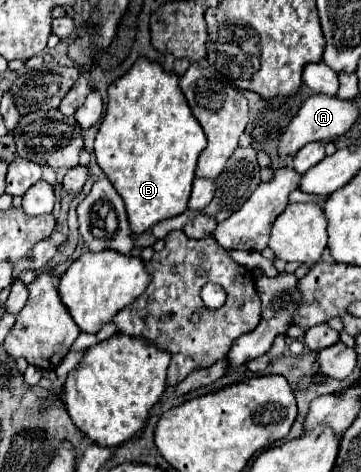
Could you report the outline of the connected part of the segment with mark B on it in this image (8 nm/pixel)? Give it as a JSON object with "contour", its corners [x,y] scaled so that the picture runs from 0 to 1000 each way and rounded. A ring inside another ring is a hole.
{"contour":[[[388,121],[349,159],[327,163],[299,184],[299,218],[294,244],[277,261],[260,328],[271,354],[310,383],[327,413],[343,422],[355,468],[371,494],[399,494],[421,477],[449,464],[471,464],[515,447],[515,430],[532,405],[537,358],[548,324],[571,311],[571,290],[543,248],[526,239],[515,222],[515,206],[504,206],[504,189],[493,189],[493,159],[482,150],[454,150],[454,142],[432,129]]]}

